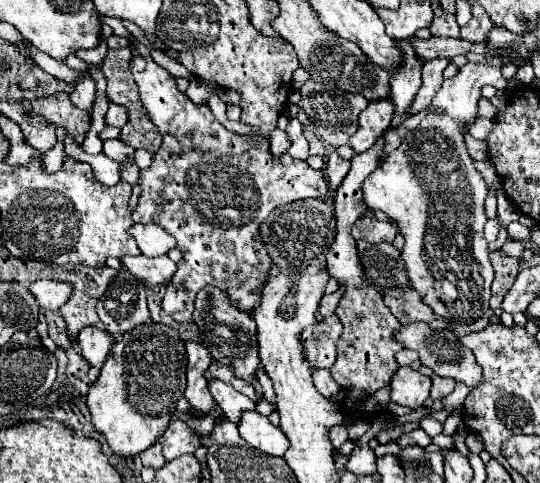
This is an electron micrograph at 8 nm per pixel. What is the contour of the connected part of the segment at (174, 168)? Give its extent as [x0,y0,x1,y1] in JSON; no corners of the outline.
[129,44,327,322]

